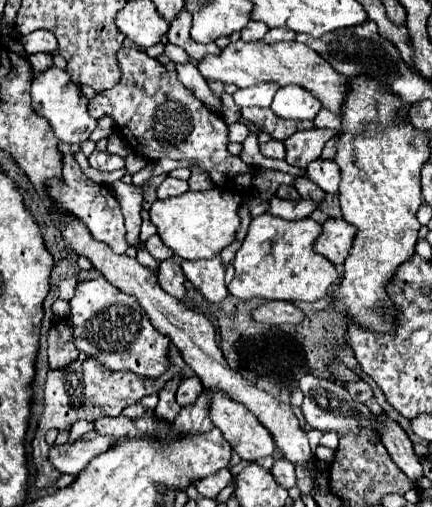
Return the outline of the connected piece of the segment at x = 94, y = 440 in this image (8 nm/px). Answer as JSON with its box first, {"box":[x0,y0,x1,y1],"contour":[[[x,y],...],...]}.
{"box":[49,430,117,474],"contour":[[[95,430],[87,432],[75,444],[51,446],[49,460],[61,474],[79,474],[95,456],[107,452],[117,442],[115,436],[101,436]]]}

